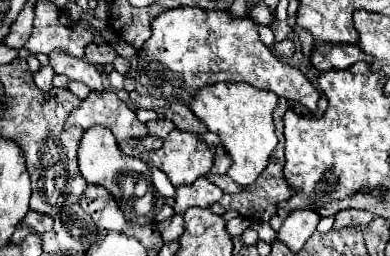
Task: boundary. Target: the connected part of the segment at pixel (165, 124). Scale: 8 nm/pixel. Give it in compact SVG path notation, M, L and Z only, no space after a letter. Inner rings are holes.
M156 119L146 125L148 125L148 133L154 137L160 137L160 139L166 139L166 135L174 129L174 123L170 119Z

